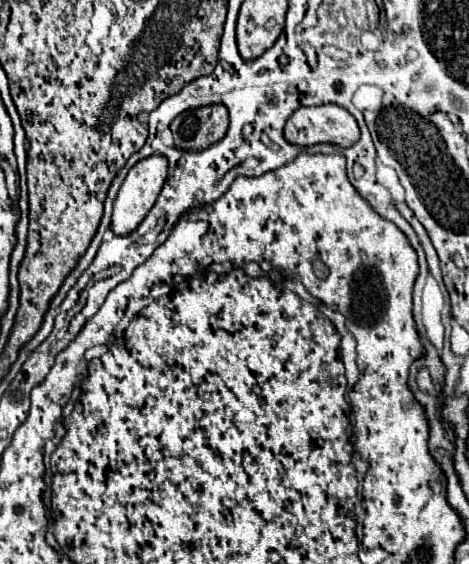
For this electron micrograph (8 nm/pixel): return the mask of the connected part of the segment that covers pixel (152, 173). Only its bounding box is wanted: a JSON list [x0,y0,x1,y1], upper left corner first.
[112,156,168,236]

